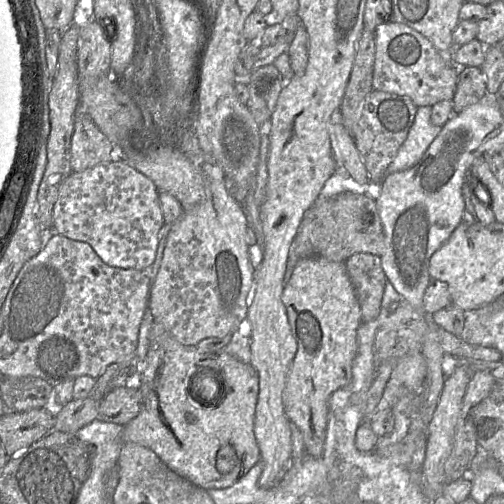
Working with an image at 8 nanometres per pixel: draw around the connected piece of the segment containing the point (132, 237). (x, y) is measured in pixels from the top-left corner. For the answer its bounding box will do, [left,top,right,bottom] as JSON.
[53,160,164,271]

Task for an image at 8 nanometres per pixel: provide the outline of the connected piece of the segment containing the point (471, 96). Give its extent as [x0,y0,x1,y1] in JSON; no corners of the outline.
[451,67,487,113]

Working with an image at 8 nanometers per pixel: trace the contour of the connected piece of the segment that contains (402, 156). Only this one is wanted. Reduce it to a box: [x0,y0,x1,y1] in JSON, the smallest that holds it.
[385,106,441,176]

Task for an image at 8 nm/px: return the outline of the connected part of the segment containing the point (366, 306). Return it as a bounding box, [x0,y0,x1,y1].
[345,253,387,322]

